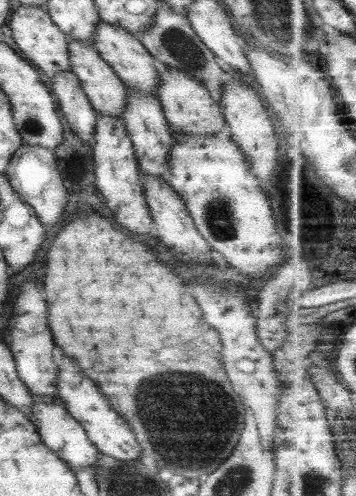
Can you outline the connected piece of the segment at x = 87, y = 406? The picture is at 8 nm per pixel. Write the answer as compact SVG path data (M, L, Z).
M57 348L53 351L53 359L54 364L58 366L58 377L56 377L58 403L72 415L72 418L80 422L87 438L94 444L97 451L113 456L116 460L140 458L141 446L138 446L134 432L130 429L128 422L110 407L106 396L102 396L102 391L94 386L94 382L90 382L86 376L80 374L80 370L78 370L78 366L74 366L72 358L68 358Z

